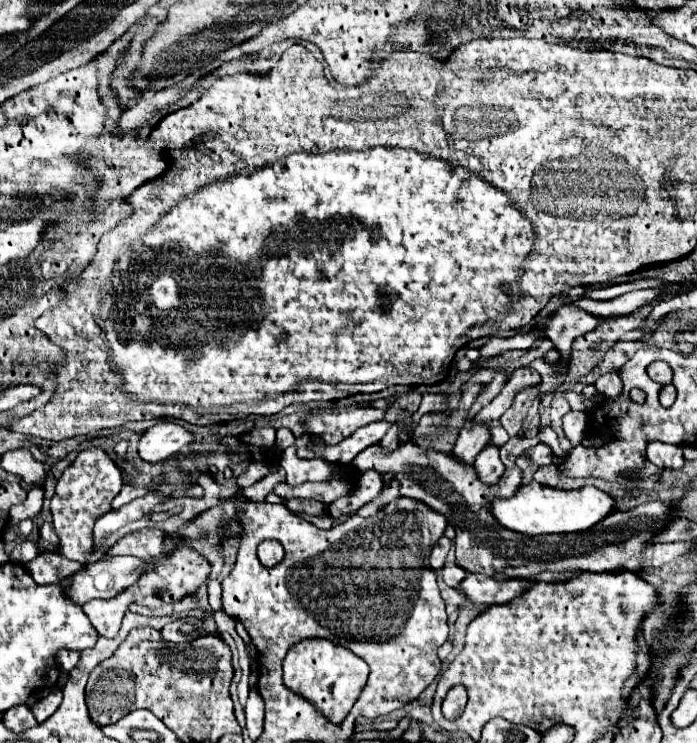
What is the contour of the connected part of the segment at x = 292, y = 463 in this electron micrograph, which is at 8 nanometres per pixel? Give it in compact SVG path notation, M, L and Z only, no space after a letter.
M290 446L282 452L280 458L280 466L286 470L286 482L290 486L296 486L300 482L324 482L330 480L328 476L332 476L334 466L328 460L322 458L314 458L314 460L302 460L296 456L296 448Z

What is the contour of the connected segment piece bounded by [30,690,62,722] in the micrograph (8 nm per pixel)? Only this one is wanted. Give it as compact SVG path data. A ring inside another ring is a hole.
M62 690L50 692L46 698L36 700L30 710L32 710L32 714L34 714L34 718L36 718L38 722L44 722L50 714L56 712L56 708L60 706L60 702L62 702Z

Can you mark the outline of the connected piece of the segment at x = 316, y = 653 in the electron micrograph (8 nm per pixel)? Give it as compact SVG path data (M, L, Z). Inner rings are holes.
M314 638L290 648L284 660L282 680L290 692L296 692L310 704L316 704L324 718L332 720L332 724L340 724L364 689L364 682L368 680L368 664L336 642Z

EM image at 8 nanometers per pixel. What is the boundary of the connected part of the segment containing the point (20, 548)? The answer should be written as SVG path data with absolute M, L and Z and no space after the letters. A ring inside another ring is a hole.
M22 540L18 546L14 546L14 550L10 552L10 560L16 564L28 564L32 558L36 558L38 554L38 546L32 540Z

